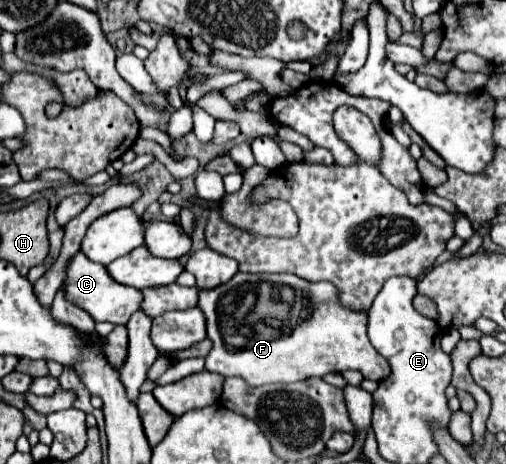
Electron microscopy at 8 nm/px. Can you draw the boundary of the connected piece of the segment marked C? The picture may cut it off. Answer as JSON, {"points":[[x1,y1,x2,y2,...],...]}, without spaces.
{"points":[[78,251,68,261,62,289,64,289,64,297,68,297,68,301,72,301,72,305,80,305,80,309,84,309,96,323,104,321,104,323,114,323,114,325,126,325,130,315,134,311,138,311,140,301,142,301,142,293,138,289,120,285,120,283,108,279,106,267,100,263,88,261,88,257,84,257,82,251]]}

